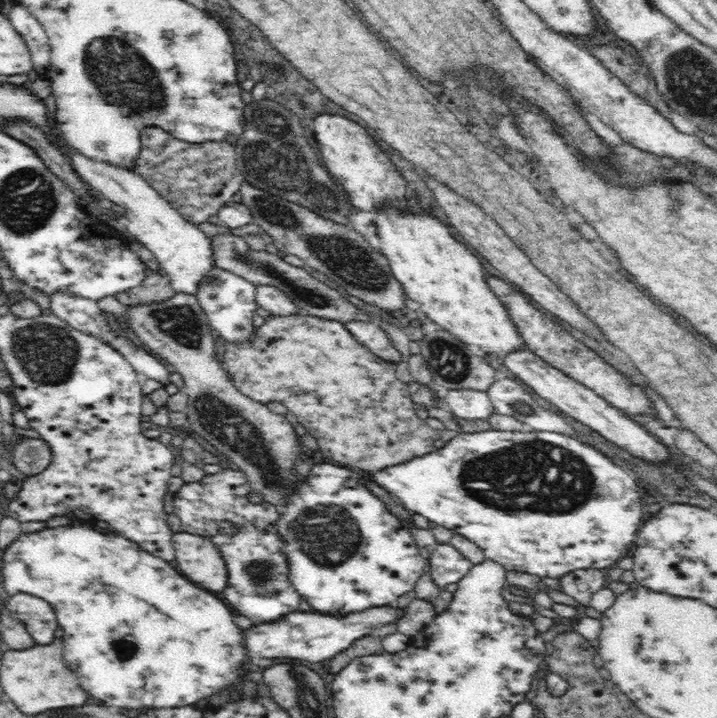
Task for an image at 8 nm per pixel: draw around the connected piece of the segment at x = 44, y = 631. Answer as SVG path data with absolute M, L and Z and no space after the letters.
M18 592L4 600L4 604L14 614L16 620L24 622L24 626L28 628L30 636L34 636L34 642L38 646L46 646L56 640L58 618L54 608L46 600L34 594Z

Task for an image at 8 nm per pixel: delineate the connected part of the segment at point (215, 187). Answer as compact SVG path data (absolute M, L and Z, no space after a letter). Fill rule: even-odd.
M144 128L140 136L142 136L140 140L142 148L136 160L136 172L144 176L150 182L150 186L156 188L156 192L160 192L160 196L168 200L172 210L176 210L180 216L184 216L186 220L194 224L200 224L200 222L206 222L210 216L218 216L224 204L232 204L232 200L236 200L236 192L242 188L242 182L244 182L244 174L240 172L240 168L236 168L238 156L236 156L234 144L228 144L228 142L188 144L170 136L162 128Z

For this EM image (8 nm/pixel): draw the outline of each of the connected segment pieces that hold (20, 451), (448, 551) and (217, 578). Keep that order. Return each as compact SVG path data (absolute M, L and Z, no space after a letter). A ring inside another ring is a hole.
M24 438L24 440L16 440L14 448L12 448L12 456L14 456L14 464L16 468L28 478L28 476L36 476L40 472L44 472L54 454L50 450L50 444L46 444L40 438Z
M440 544L428 560L428 576L436 588L444 590L448 584L460 582L472 570L472 566L474 564L466 560L456 548L450 544Z
M180 530L172 536L172 542L176 550L176 568L188 580L200 584L210 592L220 592L226 588L226 562L210 538Z

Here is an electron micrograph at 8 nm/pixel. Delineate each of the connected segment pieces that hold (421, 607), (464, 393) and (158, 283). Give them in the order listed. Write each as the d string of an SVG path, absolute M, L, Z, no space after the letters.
M414 598L412 604L406 606L404 616L398 620L398 632L414 640L434 618L436 618L434 604L422 598Z
M470 388L448 390L446 398L442 400L448 404L448 410L462 420L488 420L488 416L496 412L492 408L488 394L482 390L470 390Z
M146 270L146 278L142 286L136 286L128 292L120 292L116 298L126 306L138 306L138 304L156 304L174 298L178 292L172 288L170 280L166 276L160 276L158 272Z

